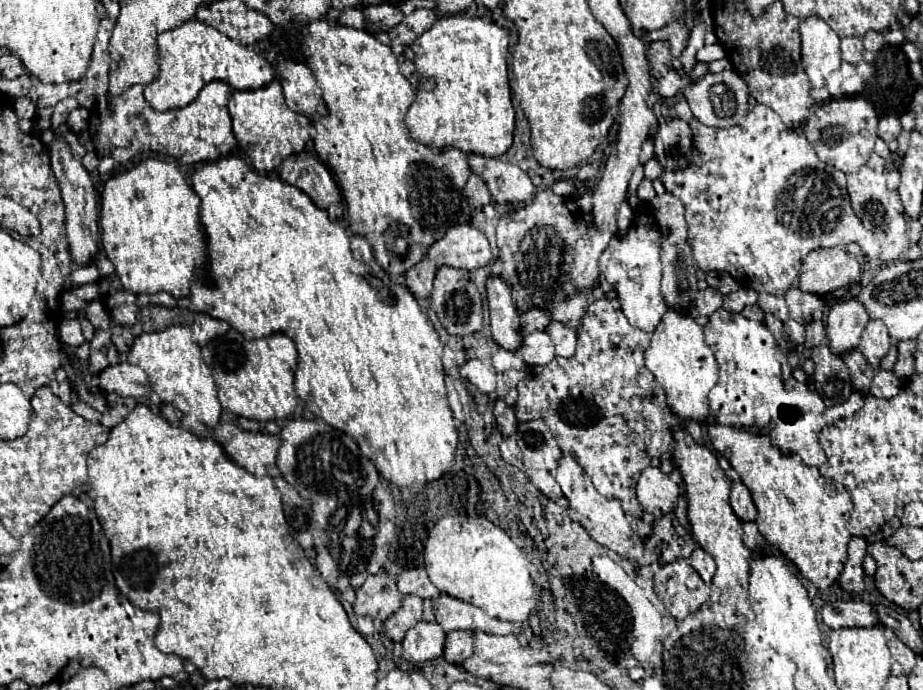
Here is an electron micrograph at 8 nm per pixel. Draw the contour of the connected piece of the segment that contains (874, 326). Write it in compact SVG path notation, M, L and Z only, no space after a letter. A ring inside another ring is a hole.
M870 321L864 329L864 335L860 339L858 351L862 351L862 355L866 357L866 361L870 363L870 367L874 371L880 369L880 361L882 357L888 353L890 349L890 335L886 331L886 325L882 321Z

